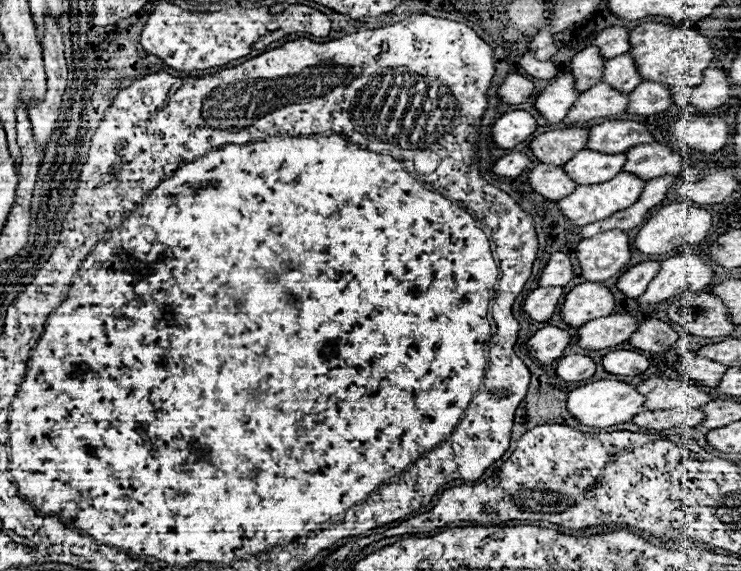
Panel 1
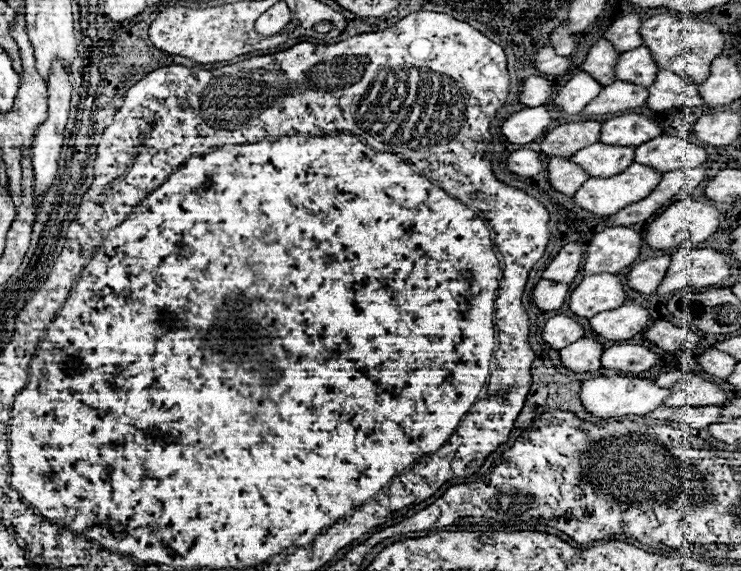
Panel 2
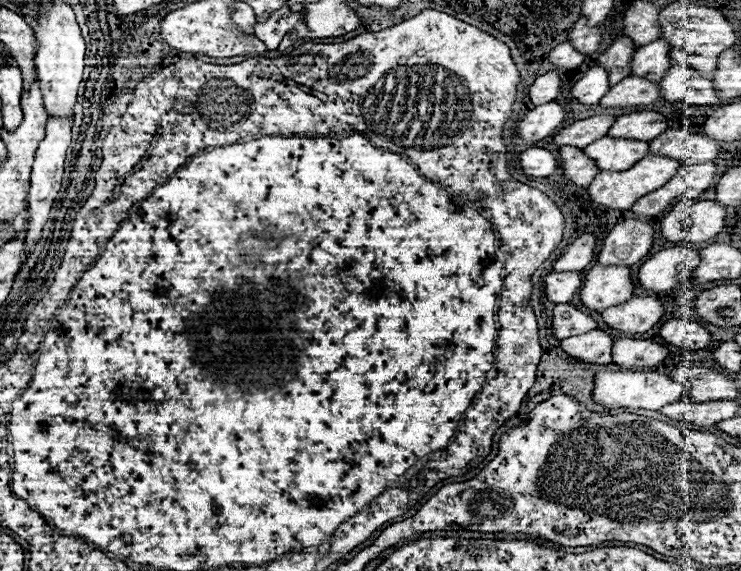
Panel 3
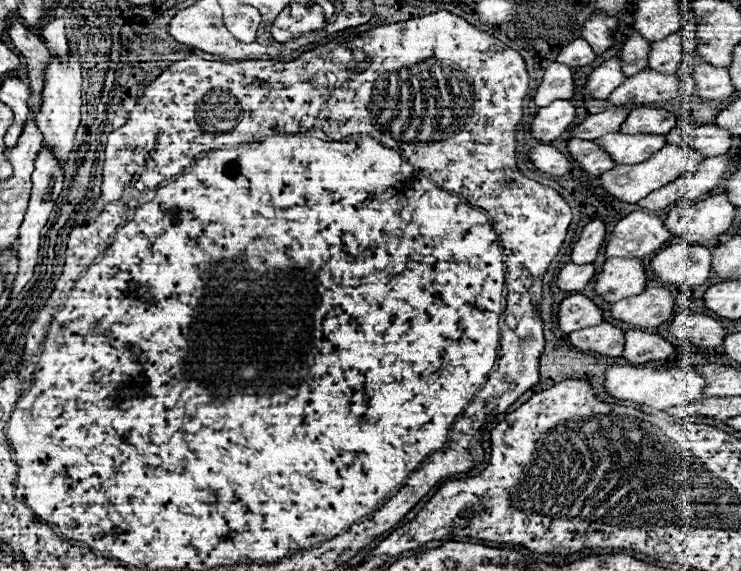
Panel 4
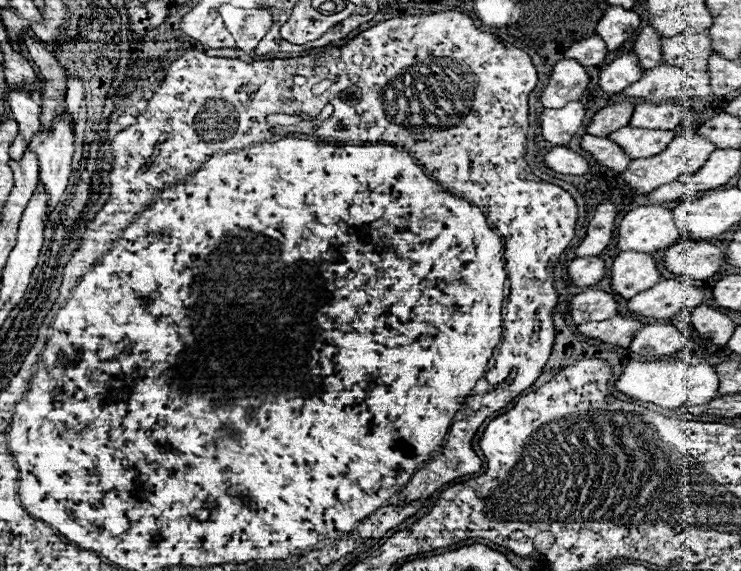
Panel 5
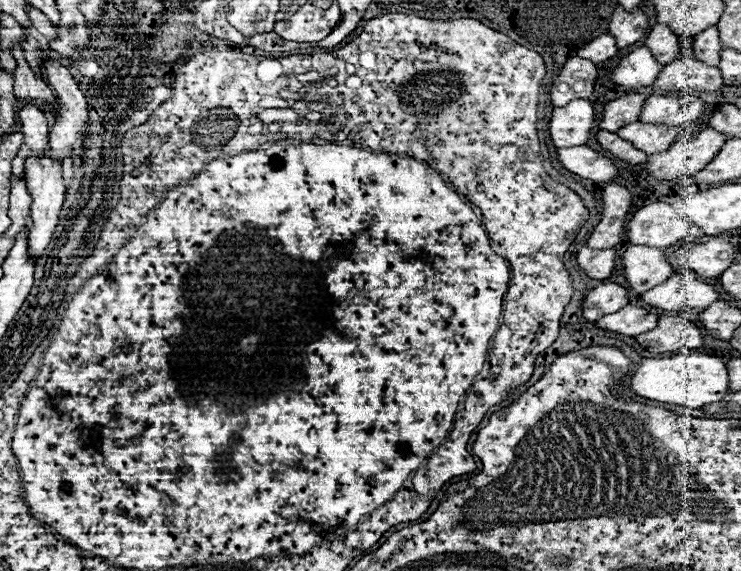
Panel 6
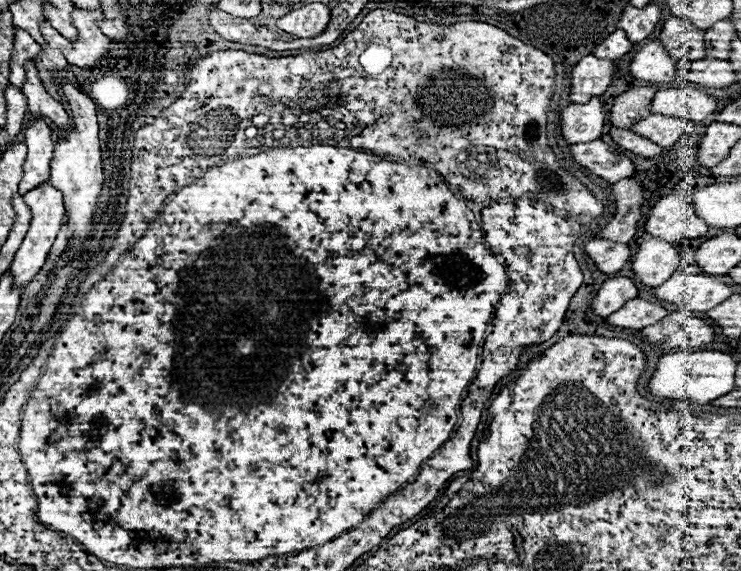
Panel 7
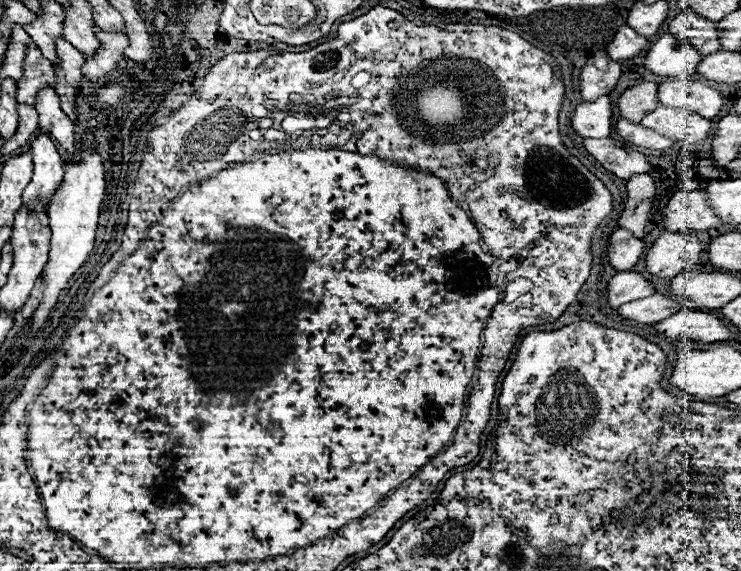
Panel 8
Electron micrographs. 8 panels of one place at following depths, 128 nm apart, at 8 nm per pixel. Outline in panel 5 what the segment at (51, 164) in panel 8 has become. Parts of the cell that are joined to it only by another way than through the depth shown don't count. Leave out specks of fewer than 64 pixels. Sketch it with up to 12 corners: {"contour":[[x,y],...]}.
{"contour":[[10,90],[18,122],[10,156],[20,160],[40,130],[40,106],[26,90]]}

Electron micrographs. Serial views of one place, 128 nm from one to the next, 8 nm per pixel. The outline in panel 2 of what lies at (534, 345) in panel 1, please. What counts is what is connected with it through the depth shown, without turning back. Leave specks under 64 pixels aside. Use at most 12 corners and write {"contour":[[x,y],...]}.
{"contour":[[554,314],[544,324],[544,342],[558,350],[586,334],[570,316]]}

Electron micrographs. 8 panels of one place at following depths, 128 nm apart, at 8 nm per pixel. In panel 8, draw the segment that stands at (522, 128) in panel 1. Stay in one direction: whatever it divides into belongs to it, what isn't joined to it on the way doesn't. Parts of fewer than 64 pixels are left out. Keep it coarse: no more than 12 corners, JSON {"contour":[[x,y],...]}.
{"contour":[[608,96],[582,102],[572,118],[582,138],[608,138],[612,102]]}

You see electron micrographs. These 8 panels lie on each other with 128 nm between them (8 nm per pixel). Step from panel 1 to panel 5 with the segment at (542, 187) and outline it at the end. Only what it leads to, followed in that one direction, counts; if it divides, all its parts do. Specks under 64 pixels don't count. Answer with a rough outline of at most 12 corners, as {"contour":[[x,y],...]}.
{"contour":[[584,134],[580,146],[602,166],[624,172],[632,158],[612,140]]}

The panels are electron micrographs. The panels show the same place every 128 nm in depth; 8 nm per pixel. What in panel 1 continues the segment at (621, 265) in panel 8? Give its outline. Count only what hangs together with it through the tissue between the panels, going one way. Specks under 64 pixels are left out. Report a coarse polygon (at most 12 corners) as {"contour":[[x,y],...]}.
{"contour":[[538,286],[524,310],[536,322],[554,314],[562,288]]}

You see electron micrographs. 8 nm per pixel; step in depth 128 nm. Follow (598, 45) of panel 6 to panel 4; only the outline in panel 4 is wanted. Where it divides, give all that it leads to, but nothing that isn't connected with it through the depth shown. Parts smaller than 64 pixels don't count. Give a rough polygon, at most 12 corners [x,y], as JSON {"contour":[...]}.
{"contour":[[572,40],[560,50],[562,64],[588,66],[596,54],[586,40]]}

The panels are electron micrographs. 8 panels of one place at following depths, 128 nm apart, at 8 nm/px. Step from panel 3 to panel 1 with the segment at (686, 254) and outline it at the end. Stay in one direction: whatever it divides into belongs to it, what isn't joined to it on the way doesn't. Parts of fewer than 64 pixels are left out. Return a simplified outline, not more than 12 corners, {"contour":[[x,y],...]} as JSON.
{"contour":[[640,262],[618,278],[616,286],[628,298],[646,292],[660,262]]}

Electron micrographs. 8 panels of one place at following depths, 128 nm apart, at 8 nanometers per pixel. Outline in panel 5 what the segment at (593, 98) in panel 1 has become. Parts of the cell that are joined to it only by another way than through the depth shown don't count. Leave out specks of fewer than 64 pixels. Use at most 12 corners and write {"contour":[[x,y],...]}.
{"contour":[[660,64],[622,90],[648,102],[710,96],[710,74]]}

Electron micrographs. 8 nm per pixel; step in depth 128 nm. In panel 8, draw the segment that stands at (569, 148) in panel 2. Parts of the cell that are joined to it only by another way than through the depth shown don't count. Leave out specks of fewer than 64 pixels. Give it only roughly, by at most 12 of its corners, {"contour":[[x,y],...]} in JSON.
{"contour":[[656,82],[632,86],[618,100],[620,116],[640,122],[658,106]]}

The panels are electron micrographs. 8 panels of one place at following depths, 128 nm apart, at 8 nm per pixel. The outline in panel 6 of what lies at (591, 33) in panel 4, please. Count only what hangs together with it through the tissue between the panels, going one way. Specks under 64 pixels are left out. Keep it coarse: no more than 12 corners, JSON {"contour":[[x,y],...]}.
{"contour":[[618,6],[608,32],[620,48],[642,40],[650,20]]}

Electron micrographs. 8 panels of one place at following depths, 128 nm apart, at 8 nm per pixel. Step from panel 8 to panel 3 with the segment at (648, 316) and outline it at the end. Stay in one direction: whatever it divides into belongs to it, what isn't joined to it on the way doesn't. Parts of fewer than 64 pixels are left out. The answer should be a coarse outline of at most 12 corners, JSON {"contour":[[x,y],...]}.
{"contour":[[604,330],[570,336],[562,350],[582,362],[610,364],[612,336]]}

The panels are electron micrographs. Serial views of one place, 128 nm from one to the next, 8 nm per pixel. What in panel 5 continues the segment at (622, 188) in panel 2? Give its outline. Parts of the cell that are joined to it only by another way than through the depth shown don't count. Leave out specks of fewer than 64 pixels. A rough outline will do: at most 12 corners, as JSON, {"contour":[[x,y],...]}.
{"contour":[[682,130],[660,156],[632,160],[622,178],[648,194],[696,172],[716,146]]}

